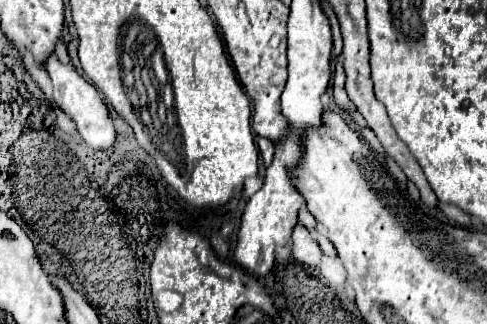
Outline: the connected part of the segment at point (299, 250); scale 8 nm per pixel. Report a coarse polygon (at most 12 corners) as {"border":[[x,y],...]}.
{"border":[[299,222],[291,234],[291,256],[319,266],[319,244]]}

